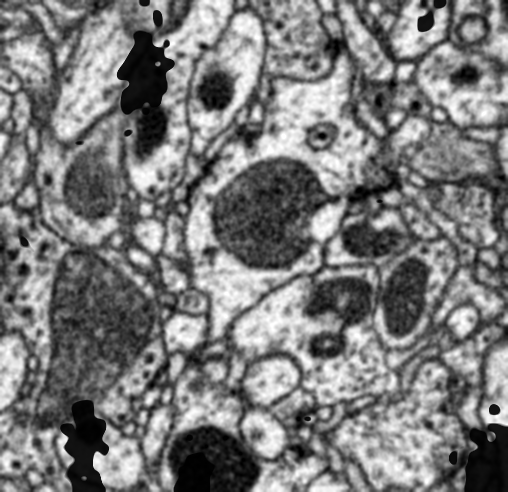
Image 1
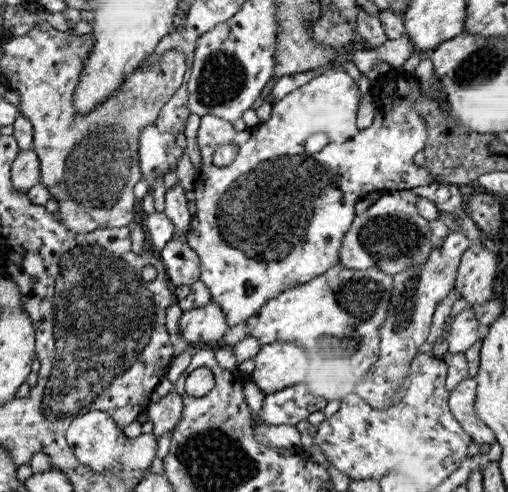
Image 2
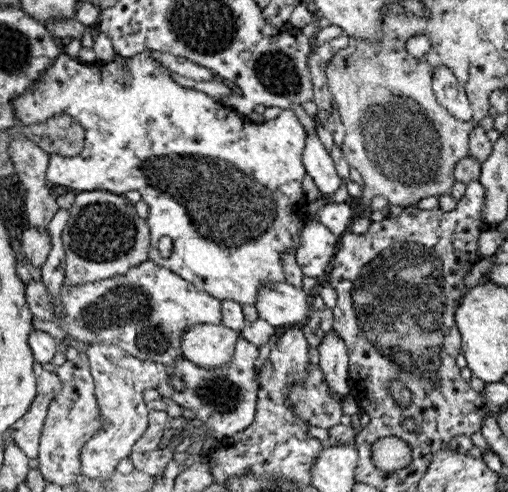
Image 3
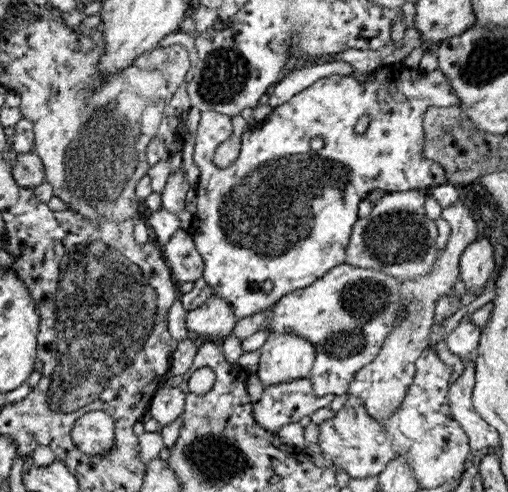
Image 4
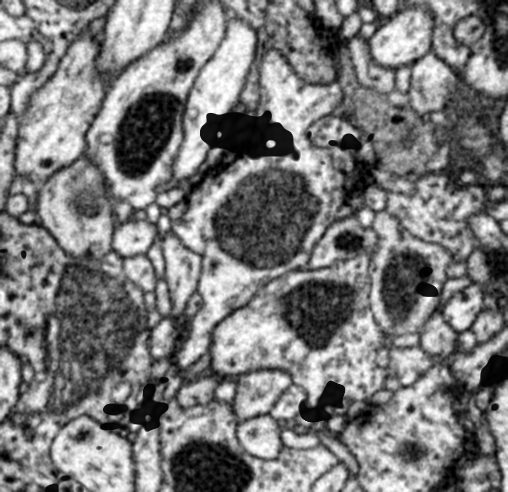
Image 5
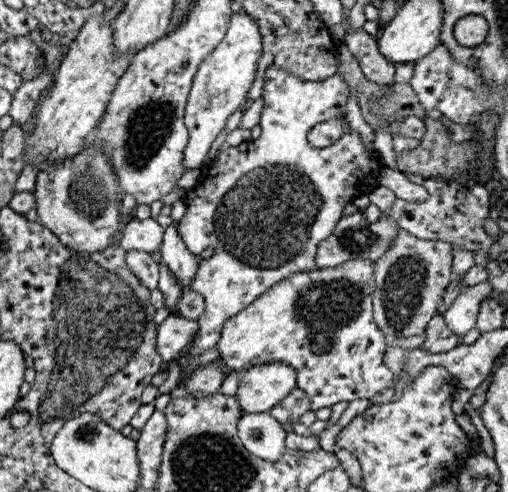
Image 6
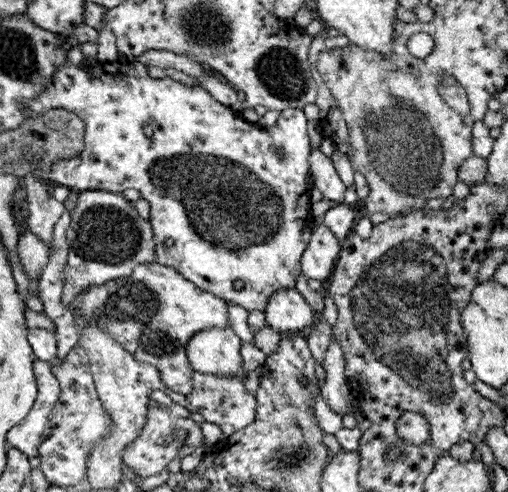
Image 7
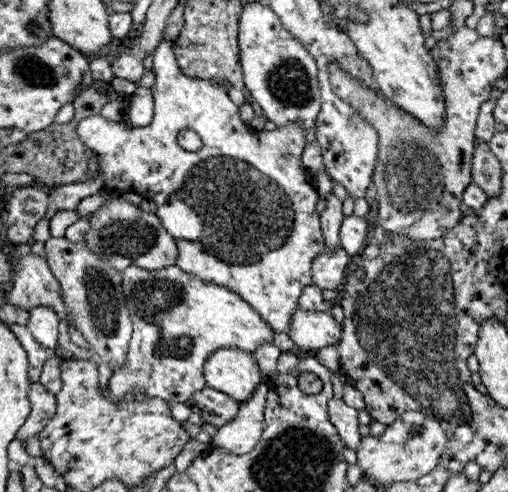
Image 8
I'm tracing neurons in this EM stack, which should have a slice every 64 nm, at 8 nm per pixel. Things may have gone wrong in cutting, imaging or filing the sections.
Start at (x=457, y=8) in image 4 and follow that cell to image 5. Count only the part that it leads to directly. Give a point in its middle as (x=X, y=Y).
(x=397, y=44)

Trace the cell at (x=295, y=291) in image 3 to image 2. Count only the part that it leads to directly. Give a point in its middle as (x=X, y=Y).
(x=204, y=327)

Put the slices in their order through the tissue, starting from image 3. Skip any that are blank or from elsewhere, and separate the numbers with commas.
3, 7, 4, 2, 8, 1, 6, 5

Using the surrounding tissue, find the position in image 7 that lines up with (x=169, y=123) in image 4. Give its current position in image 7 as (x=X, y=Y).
(x=338, y=123)

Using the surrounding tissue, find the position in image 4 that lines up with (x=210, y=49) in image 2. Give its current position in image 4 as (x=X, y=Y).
(x=210, y=49)

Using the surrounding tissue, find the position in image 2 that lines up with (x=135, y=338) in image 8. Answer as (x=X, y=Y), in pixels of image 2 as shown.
(x=372, y=338)

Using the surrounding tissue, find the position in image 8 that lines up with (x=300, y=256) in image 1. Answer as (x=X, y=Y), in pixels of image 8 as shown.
(x=207, y=256)

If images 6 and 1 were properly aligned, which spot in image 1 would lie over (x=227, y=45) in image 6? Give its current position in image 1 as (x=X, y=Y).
(x=227, y=45)

